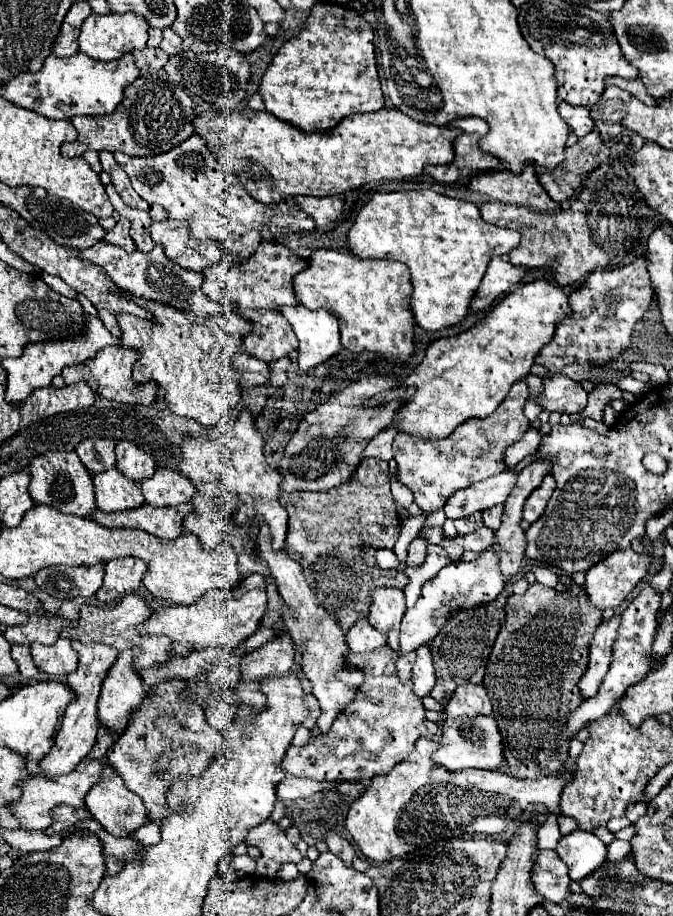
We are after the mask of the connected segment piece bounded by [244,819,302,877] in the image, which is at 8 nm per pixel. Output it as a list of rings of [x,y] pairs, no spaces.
[[[266,819],[250,829],[250,833],[244,837],[244,843],[262,851],[262,859],[258,859],[258,875],[262,877],[274,877],[284,863],[302,861],[302,853],[292,841],[288,841],[286,831],[280,829],[272,819]]]

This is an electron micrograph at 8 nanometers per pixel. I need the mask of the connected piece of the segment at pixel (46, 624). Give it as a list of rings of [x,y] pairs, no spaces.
[[[30,615],[28,623],[24,625],[16,625],[16,627],[6,627],[4,629],[4,637],[8,643],[12,645],[32,645],[32,643],[40,643],[40,645],[54,645],[58,641],[58,633],[70,625],[68,619],[58,617],[58,615]]]

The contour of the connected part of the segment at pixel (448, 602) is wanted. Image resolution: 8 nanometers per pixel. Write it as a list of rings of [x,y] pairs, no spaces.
[[[494,551],[482,553],[482,557],[474,563],[450,563],[440,569],[440,573],[422,585],[422,593],[412,609],[406,609],[402,627],[400,627],[400,651],[398,655],[406,655],[416,651],[420,645],[428,645],[446,625],[448,617],[458,609],[470,609],[478,605],[486,605],[494,601],[504,589],[504,579],[498,569],[498,555]]]

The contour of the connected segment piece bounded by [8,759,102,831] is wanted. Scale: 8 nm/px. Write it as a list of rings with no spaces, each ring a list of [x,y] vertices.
[[[82,759],[78,763],[78,769],[70,775],[58,775],[58,777],[28,777],[18,783],[18,789],[22,789],[22,795],[18,801],[8,803],[12,815],[18,819],[20,827],[24,831],[44,831],[48,825],[52,825],[50,811],[56,805],[72,805],[72,807],[84,807],[84,797],[90,791],[90,787],[100,781],[102,761],[98,759]]]

